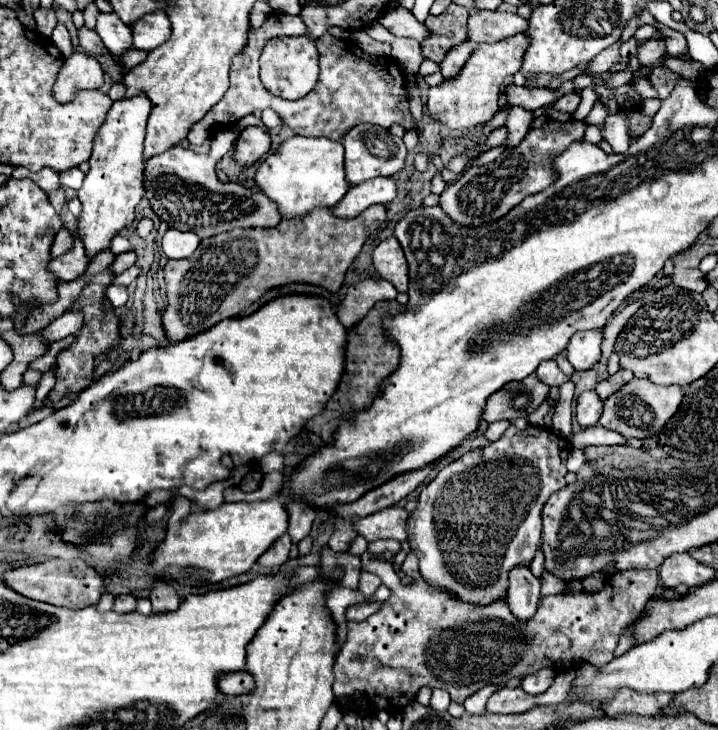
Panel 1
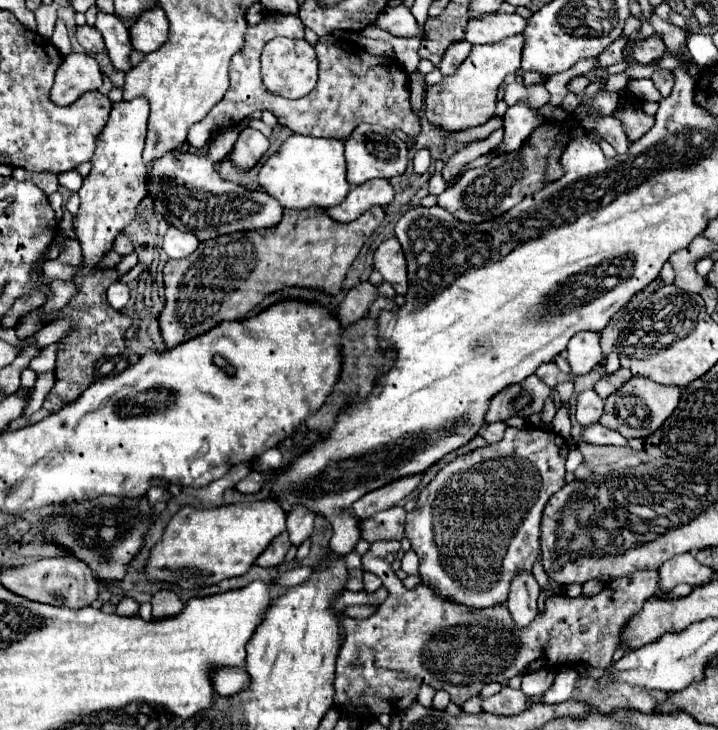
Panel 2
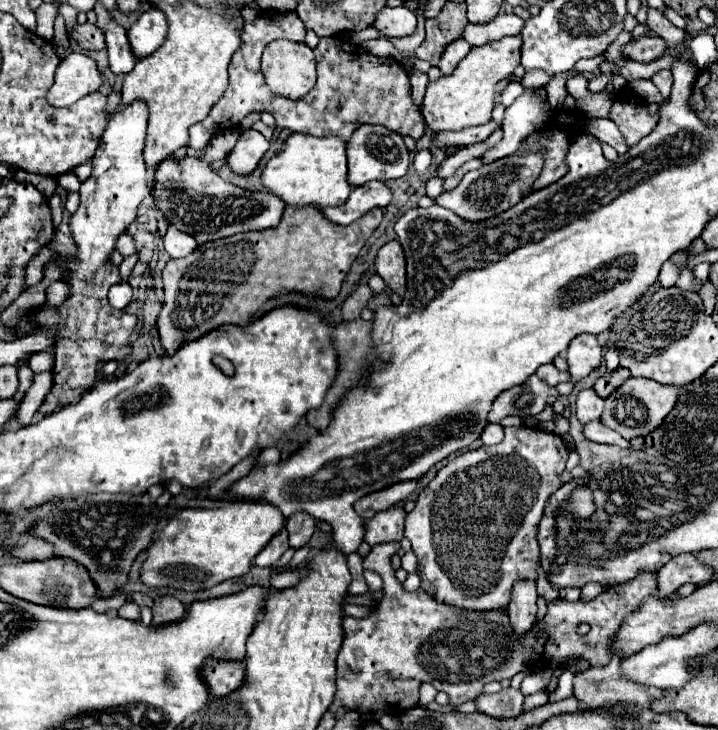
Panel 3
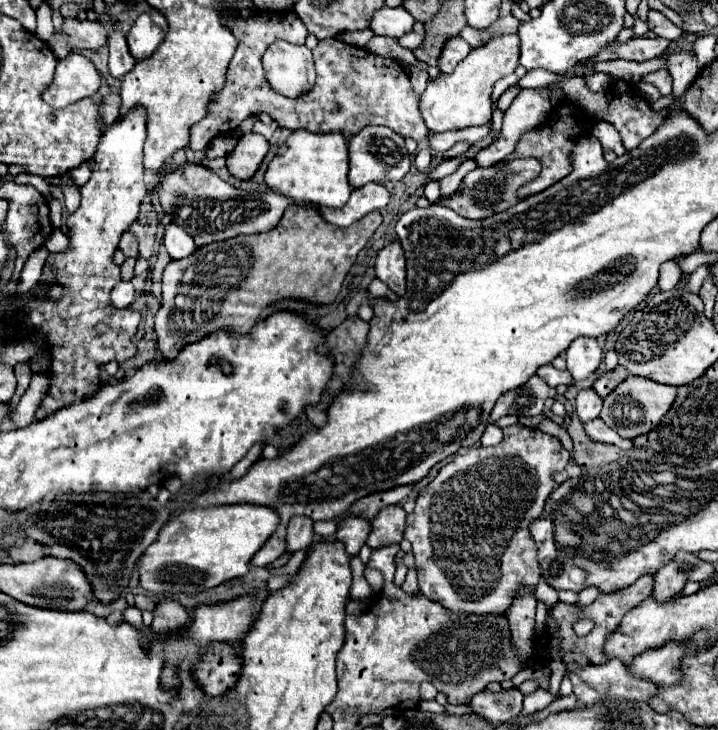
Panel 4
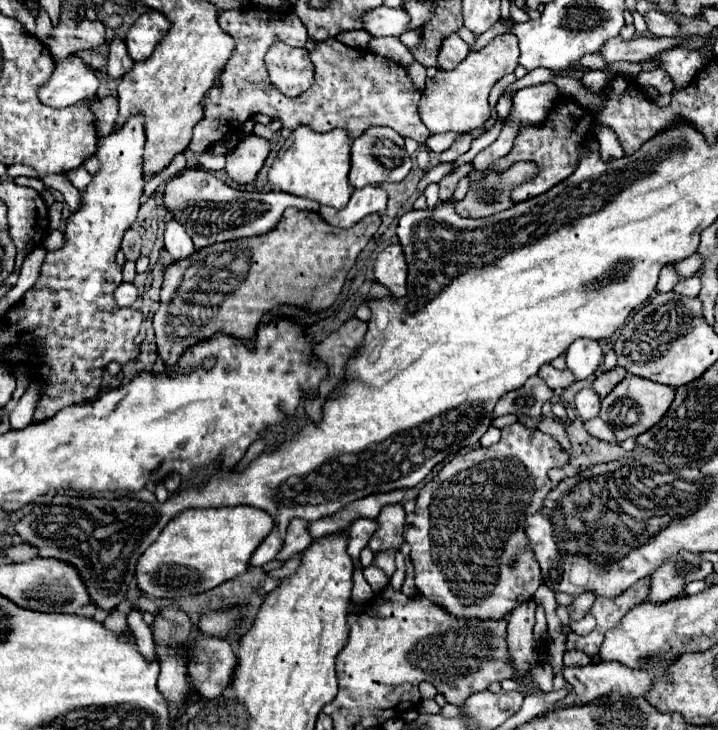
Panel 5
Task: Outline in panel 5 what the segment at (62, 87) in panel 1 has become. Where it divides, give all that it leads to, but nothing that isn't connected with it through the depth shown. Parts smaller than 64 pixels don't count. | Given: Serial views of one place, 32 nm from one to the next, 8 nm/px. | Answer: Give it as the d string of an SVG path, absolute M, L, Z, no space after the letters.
M76 54L56 60L52 80L40 90L40 102L52 108L66 108L96 94L100 80L96 72Z

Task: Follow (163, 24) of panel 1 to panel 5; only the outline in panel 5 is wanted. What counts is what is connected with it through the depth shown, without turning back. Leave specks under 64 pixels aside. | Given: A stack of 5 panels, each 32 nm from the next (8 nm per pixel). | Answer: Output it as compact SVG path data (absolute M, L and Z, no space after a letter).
M156 10L144 12L130 26L130 30L126 34L126 46L128 46L130 58L134 62L146 60L154 52L158 42L164 38L168 28L170 28L170 24L162 14L158 14Z

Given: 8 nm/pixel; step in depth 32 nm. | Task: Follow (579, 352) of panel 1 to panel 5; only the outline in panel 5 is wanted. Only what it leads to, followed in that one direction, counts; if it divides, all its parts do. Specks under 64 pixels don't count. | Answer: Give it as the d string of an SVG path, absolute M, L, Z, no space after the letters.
M578 338L566 350L568 370L576 376L576 380L586 380L592 376L602 362L602 350L596 340Z

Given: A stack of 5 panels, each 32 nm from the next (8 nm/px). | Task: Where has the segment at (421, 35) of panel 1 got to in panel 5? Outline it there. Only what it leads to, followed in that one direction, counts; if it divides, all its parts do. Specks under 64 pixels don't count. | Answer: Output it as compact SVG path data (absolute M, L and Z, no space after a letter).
M376 8L364 18L364 30L372 36L402 36L410 28L410 16L402 8Z

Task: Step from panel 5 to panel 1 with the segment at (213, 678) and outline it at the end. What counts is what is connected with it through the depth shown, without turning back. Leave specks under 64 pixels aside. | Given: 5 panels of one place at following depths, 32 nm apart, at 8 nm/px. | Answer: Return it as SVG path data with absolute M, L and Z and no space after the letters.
M236 672L236 676L224 676L220 680L220 692L224 694L250 694L254 690L254 678L248 672Z

